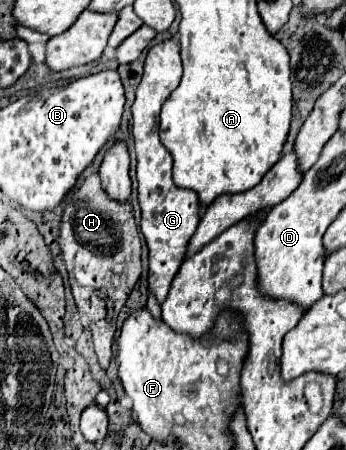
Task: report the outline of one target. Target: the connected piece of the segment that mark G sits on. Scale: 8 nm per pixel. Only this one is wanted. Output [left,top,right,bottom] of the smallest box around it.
[133,40,201,302]

